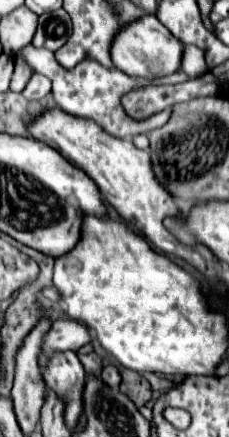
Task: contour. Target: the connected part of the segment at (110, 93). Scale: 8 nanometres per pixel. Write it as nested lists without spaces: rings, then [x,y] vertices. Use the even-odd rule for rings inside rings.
[[[32,45],[22,47],[16,53],[16,57],[22,59],[24,63],[28,63],[32,73],[40,73],[52,81],[52,95],[54,95],[54,103],[58,109],[62,109],[74,117],[84,117],[84,119],[96,121],[112,137],[132,139],[134,129],[136,129],[136,135],[146,135],[148,131],[160,129],[170,119],[170,115],[162,115],[162,113],[154,115],[152,119],[144,119],[144,123],[136,123],[134,119],[128,119],[124,115],[124,111],[120,111],[120,95],[124,95],[130,89],[142,87],[148,81],[132,79],[132,77],[124,75],[120,69],[106,69],[106,67],[100,67],[96,61],[84,61],[84,63],[78,63],[72,71],[64,71],[64,67],[60,67],[56,63],[52,51],[36,49]],[[134,123],[136,123],[136,127],[134,127]]]

